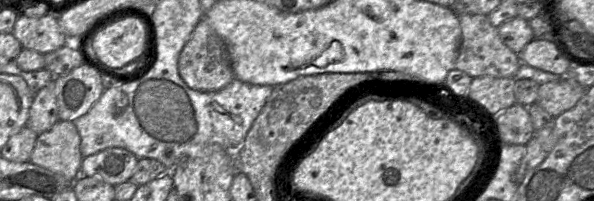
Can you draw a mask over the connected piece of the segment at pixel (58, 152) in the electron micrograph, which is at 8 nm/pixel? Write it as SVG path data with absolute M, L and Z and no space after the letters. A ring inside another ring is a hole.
M58 121L51 129L38 135L29 162L60 174L74 183L80 175L83 160L80 142L74 122Z

